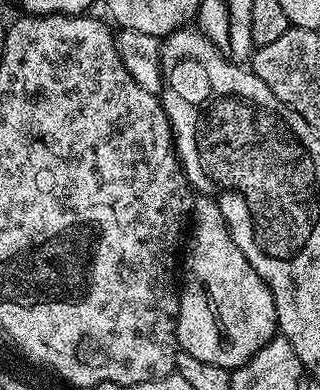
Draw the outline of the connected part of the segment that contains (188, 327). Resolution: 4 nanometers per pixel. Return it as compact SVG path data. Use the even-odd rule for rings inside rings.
M199 195L193 201L193 229L195 242L191 245L191 254L187 257L187 274L181 277L179 294L179 322L177 339L182 352L193 355L193 359L205 359L205 363L217 363L217 367L229 370L240 369L265 343L276 336L275 304L271 289L253 271L253 267L241 255L237 243L233 243L231 232L223 218L218 200L211 195Z

